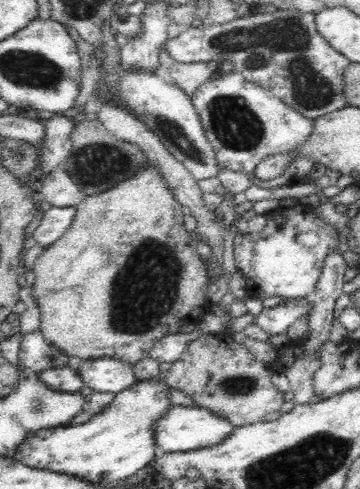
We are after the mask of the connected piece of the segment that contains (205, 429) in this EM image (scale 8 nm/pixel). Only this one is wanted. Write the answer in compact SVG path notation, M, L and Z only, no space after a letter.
M171 405L165 417L161 417L155 425L155 447L158 454L181 451L187 453L193 449L205 449L211 445L219 445L221 441L225 441L225 437L231 437L233 429L237 429L237 426L229 420L197 405Z

